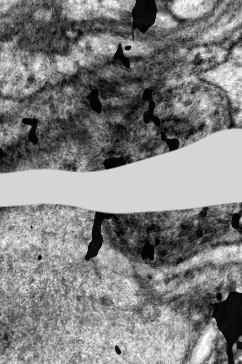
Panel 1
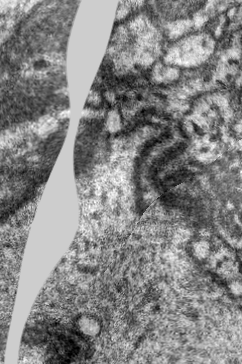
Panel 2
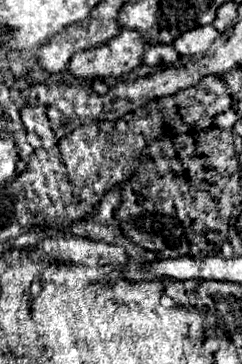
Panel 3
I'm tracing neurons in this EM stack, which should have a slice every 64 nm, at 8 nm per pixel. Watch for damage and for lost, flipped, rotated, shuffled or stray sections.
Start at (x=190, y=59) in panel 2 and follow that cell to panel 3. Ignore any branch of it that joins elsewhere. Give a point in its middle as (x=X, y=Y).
(x=194, y=42)

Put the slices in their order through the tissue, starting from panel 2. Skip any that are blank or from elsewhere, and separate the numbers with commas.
2, 1, 3

